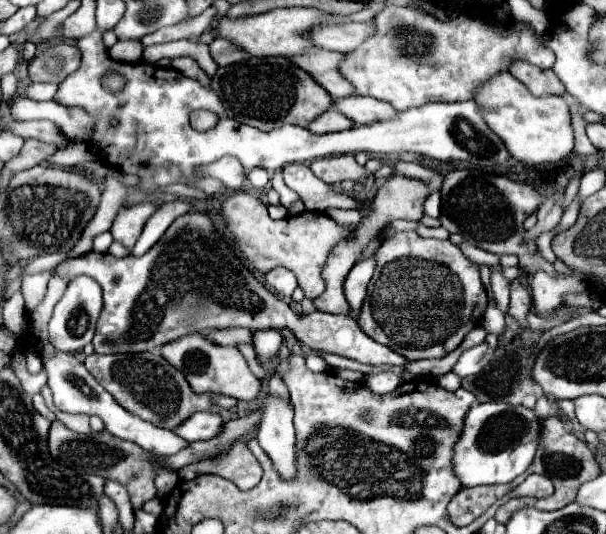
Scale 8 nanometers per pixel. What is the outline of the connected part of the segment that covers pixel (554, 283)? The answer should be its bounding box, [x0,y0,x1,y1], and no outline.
[531,272,587,314]

